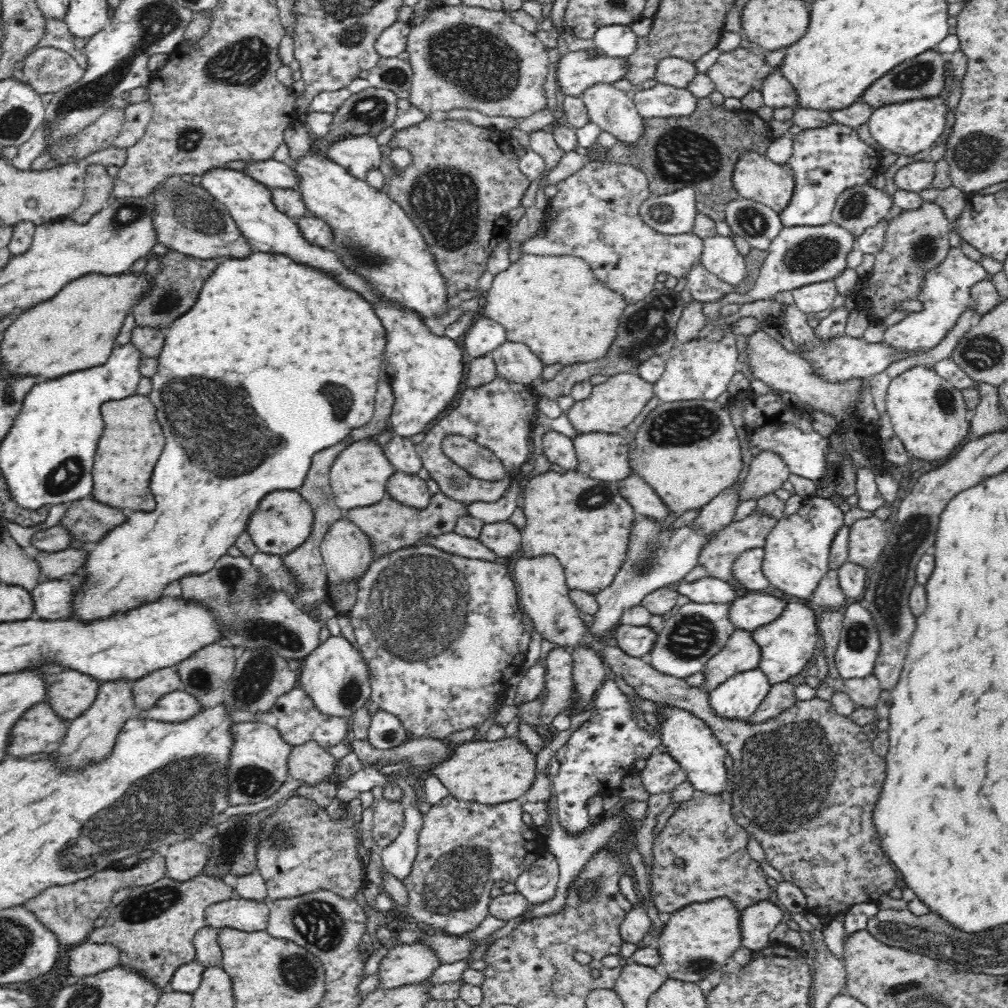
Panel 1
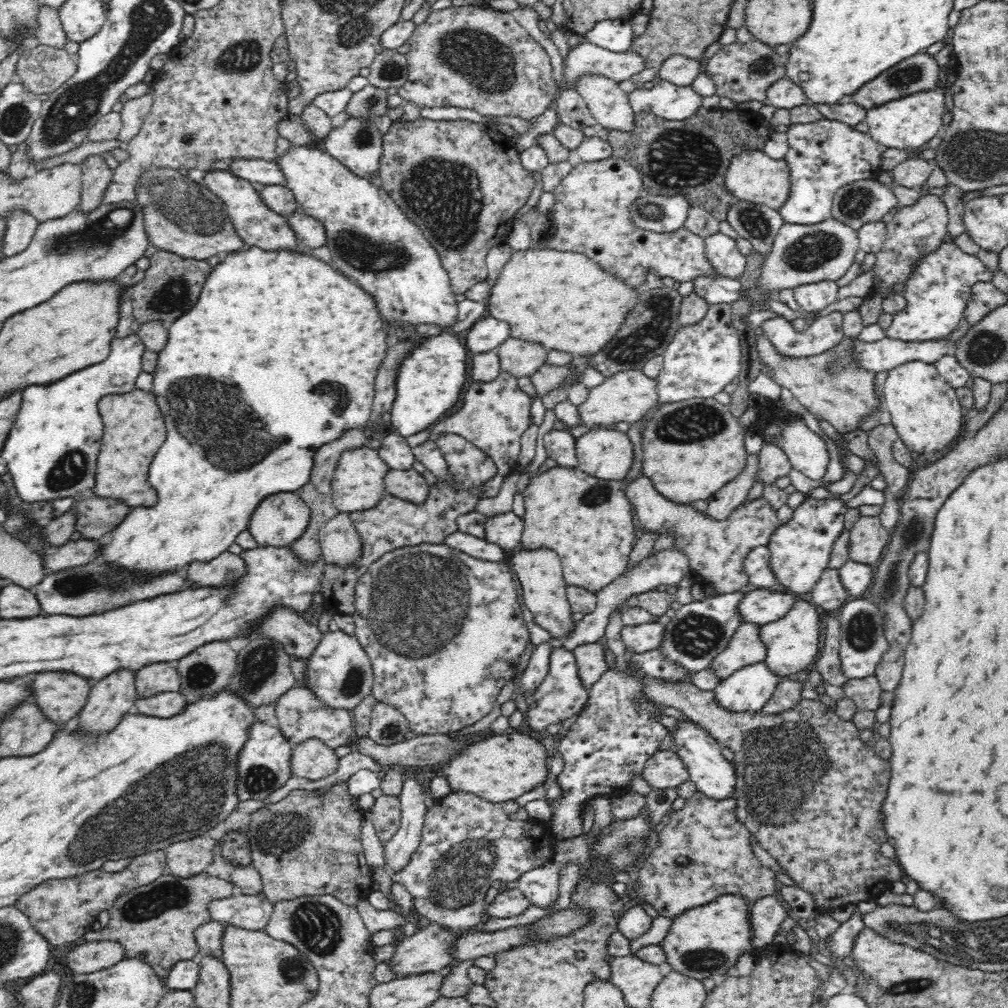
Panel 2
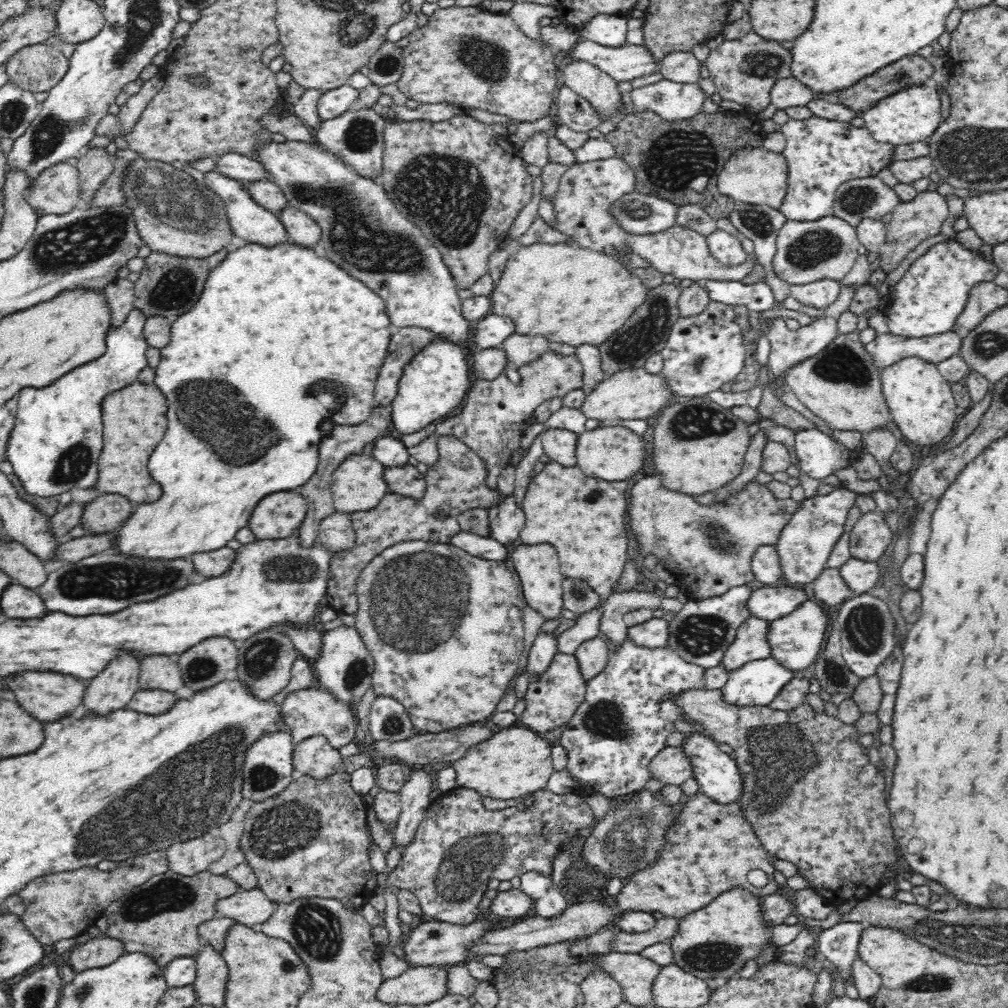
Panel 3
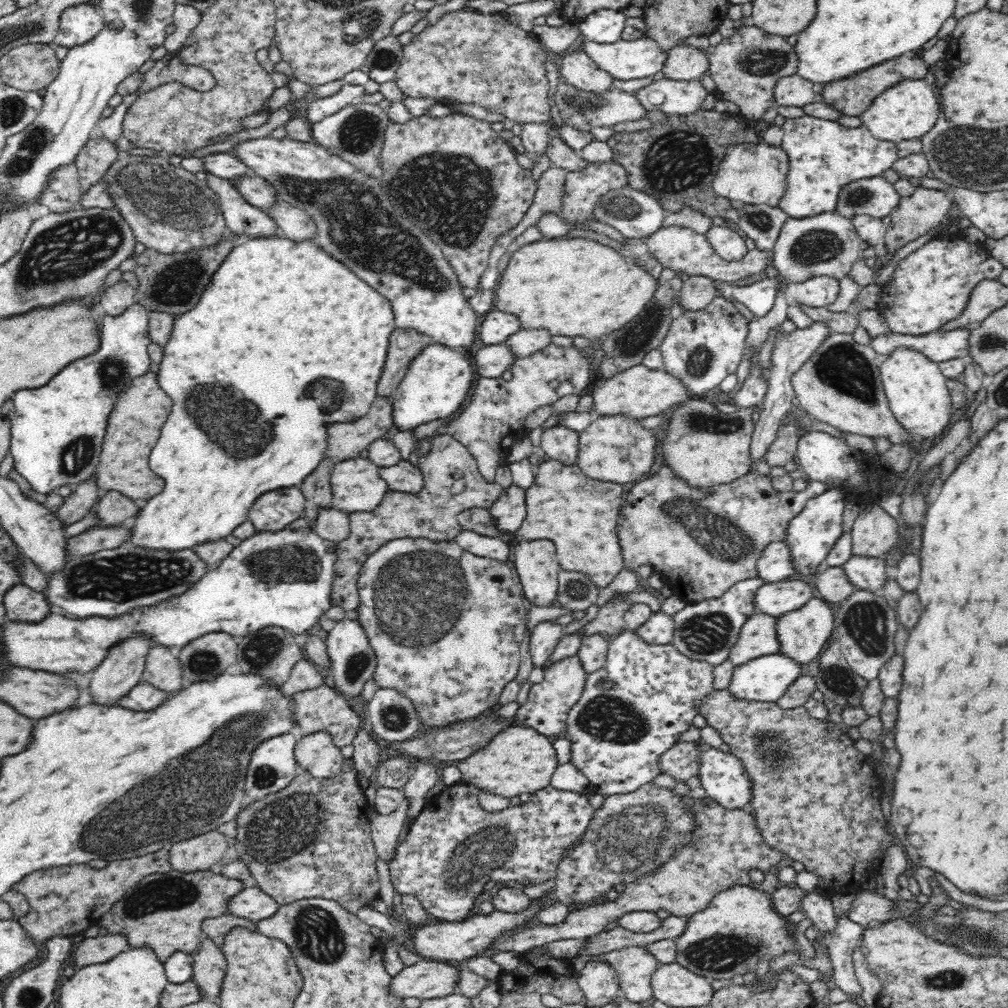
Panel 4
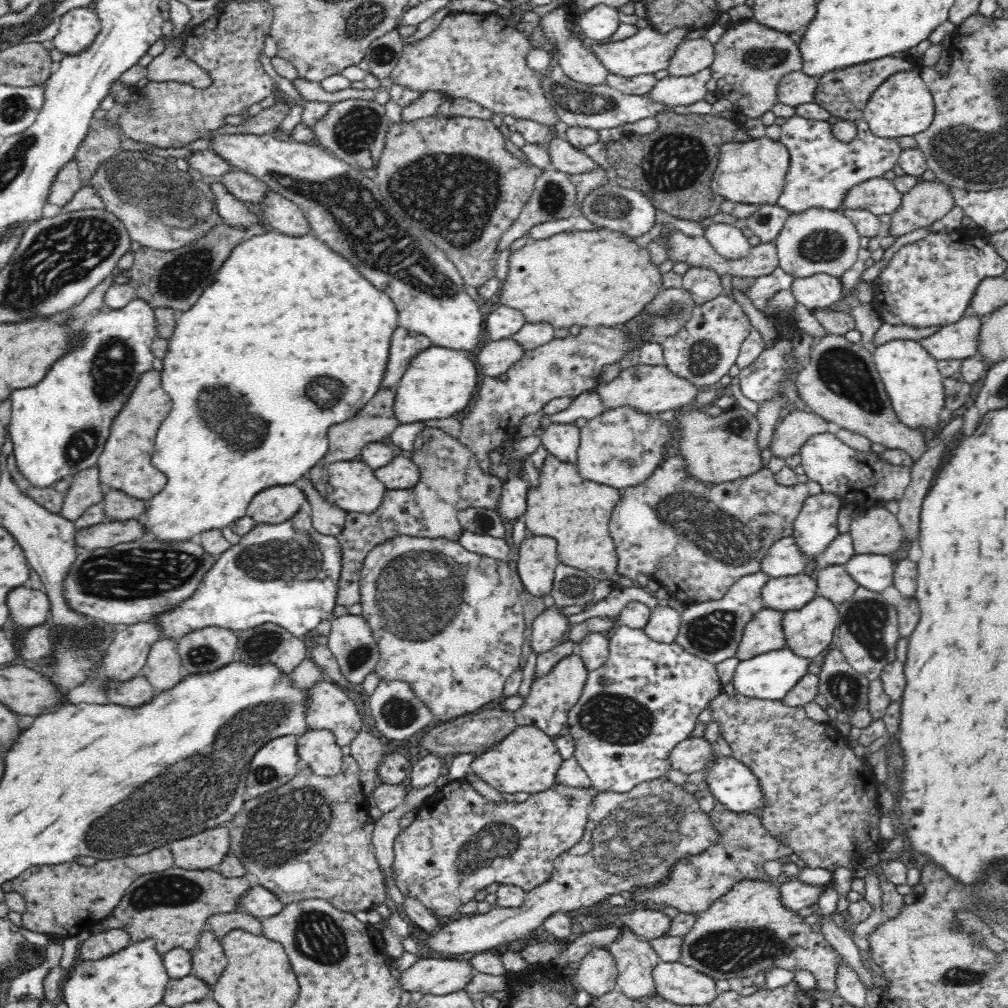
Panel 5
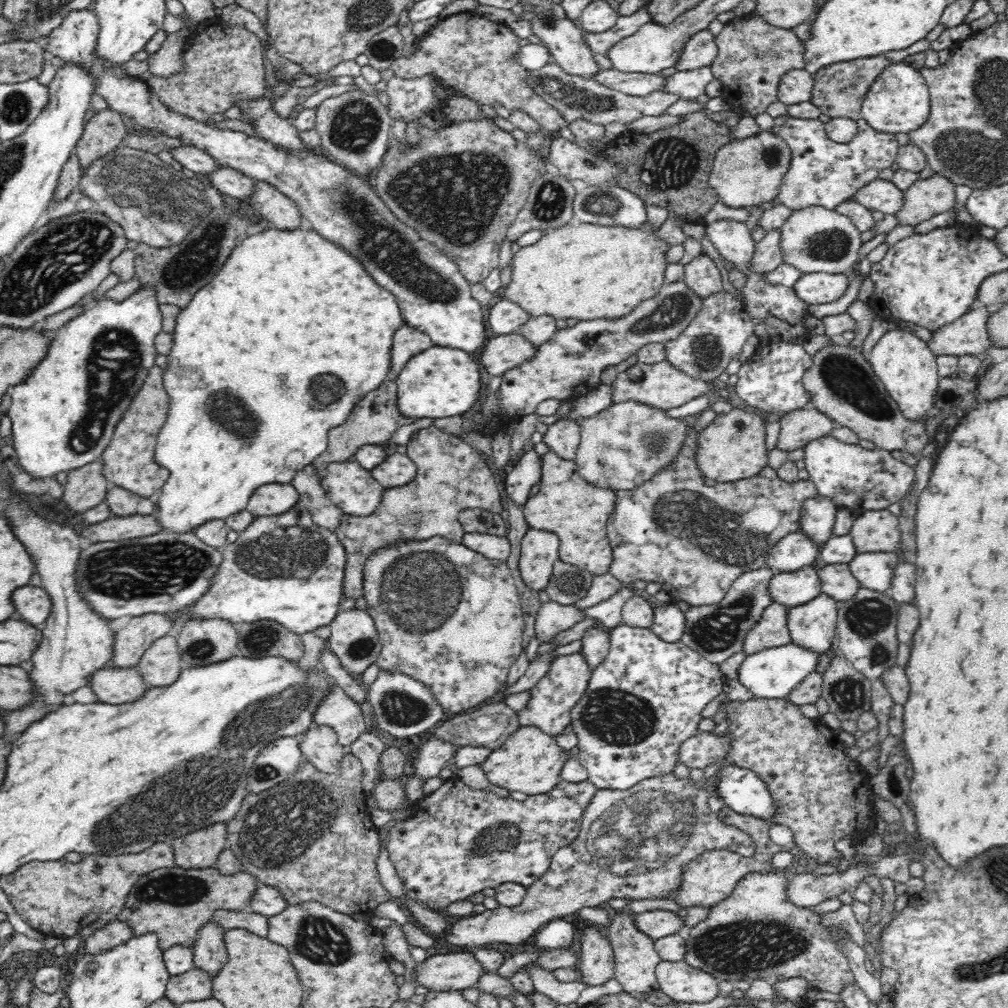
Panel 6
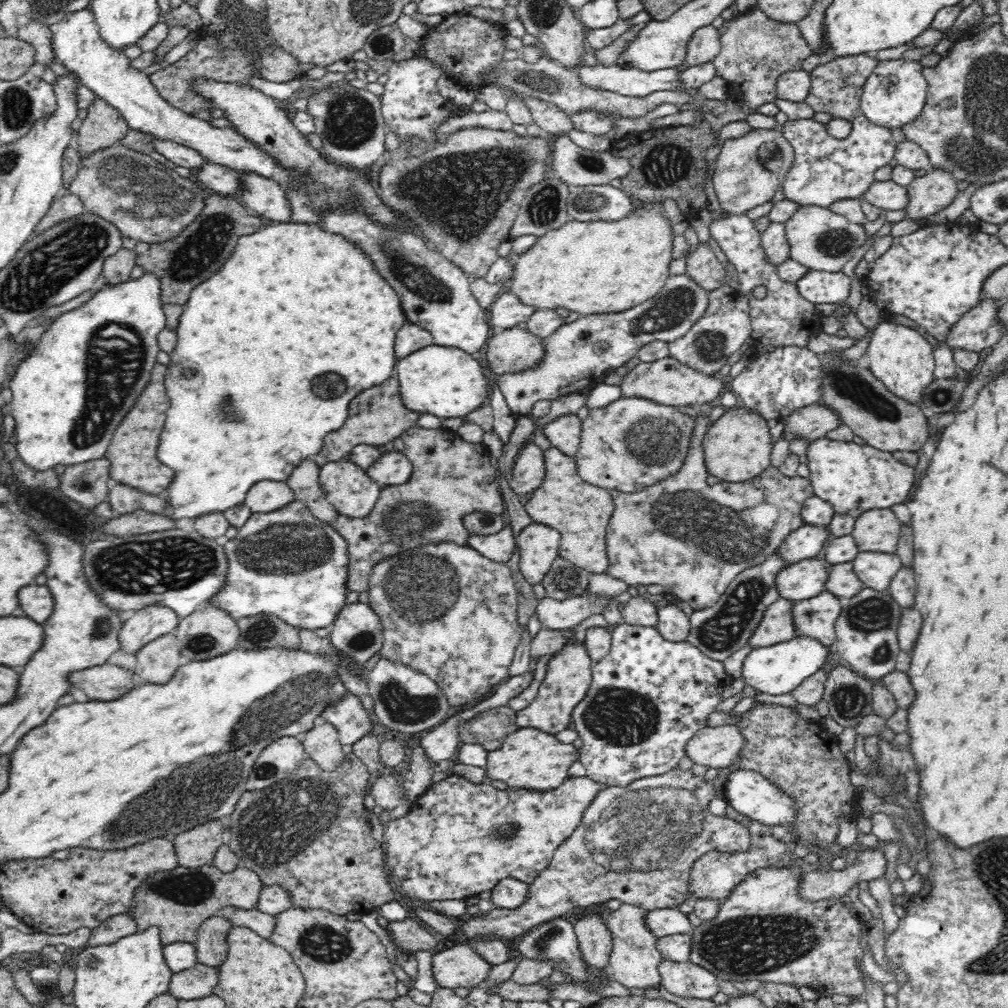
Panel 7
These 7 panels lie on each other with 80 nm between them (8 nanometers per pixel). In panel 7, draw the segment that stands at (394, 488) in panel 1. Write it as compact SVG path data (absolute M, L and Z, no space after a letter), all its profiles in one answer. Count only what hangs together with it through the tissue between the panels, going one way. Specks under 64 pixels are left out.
M395 450L382 454L366 471L379 485L388 487L408 482L413 466L403 452Z

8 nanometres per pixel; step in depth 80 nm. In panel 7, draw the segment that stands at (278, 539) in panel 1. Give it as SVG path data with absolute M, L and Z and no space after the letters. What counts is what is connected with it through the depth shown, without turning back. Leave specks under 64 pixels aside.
M263 480L246 493L245 505L252 513L274 512L295 501L294 491L284 481Z

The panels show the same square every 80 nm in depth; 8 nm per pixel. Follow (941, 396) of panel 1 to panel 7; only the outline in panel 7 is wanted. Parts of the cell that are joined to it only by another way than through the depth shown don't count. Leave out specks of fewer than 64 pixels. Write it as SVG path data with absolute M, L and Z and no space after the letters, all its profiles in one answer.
M889 320L878 324L875 328L867 354L871 373L886 385L886 389L894 396L921 407L923 394L935 379L935 348L925 340L920 333L906 326L896 325Z

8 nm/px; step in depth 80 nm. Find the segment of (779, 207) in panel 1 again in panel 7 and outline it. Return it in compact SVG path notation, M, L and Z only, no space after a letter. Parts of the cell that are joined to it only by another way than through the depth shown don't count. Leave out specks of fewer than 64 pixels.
M753 129L742 138L721 142L721 146L714 152L713 157L715 162L711 180L716 196L720 201L720 208L722 211L732 213L732 215L743 215L757 206L771 202L792 166L794 151L780 132Z

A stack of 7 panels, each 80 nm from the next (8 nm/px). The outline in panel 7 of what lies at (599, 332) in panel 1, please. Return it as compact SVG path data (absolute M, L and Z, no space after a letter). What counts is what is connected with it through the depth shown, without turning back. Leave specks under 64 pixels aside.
M646 203L646 208L638 208L630 217L623 218L619 221L588 221L581 223L580 221L571 219L556 230L549 230L544 236L539 236L536 244L520 252L515 261L512 276L510 293L516 295L523 305L539 310L554 310L564 315L569 312L577 312L580 316L600 314L600 313L617 313L624 312L637 304L642 304L645 300L651 299L660 292L664 286L666 279L669 277L668 264L672 260L672 229L670 229L670 220L663 216L664 209L660 203Z

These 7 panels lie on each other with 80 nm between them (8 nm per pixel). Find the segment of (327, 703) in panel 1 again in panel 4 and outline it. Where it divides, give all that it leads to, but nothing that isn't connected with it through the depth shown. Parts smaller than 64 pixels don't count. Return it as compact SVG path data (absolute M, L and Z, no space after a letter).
M344 619L323 637L328 651L328 666L322 670L325 681L348 701L359 697L365 684L373 680L377 664L376 653L368 643L364 628L357 620Z

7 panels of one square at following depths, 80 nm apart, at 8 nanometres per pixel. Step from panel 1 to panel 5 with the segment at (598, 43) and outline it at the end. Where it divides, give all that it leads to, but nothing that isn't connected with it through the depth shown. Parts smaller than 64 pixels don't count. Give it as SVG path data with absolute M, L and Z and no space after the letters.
M599 4L578 15L576 26L592 41L603 42L616 32L621 23L618 13L618 9Z

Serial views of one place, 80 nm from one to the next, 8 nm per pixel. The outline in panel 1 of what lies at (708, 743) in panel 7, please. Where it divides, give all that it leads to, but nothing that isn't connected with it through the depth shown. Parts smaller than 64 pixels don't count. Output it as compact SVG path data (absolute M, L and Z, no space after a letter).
M656 753L648 757L646 766L639 774L642 788L653 794L671 792L678 784L686 782L687 776L668 753Z

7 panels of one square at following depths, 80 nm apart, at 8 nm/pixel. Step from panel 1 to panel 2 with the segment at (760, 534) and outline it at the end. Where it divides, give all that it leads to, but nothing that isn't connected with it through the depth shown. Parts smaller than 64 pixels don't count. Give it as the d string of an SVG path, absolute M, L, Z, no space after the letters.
M640 476L624 484L624 494L633 506L638 529L643 532L674 532L676 549L684 551L690 559L692 573L696 573L696 582L710 583L718 593L746 591L748 576L744 573L745 557L757 547L767 546L770 535L780 520L776 511L768 505L764 497L749 503L742 503L725 521L716 521L704 513L698 513L690 505L679 505L662 496L648 477Z

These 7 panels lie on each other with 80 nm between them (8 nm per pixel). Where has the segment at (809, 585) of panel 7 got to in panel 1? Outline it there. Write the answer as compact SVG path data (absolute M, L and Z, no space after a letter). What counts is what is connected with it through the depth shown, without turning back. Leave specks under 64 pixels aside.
M743 592L729 609L729 620L735 630L753 631L773 622L787 606L784 600L758 592Z

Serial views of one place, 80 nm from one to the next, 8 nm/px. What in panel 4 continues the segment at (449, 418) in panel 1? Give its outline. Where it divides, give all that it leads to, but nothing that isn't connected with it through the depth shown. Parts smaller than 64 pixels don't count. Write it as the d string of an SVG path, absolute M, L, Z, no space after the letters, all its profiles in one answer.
M552 343L529 357L516 359L511 364L511 369L512 380L505 380L502 376L478 378L468 406L457 418L439 426L432 436L414 442L412 453L418 458L427 457L433 440L438 435L449 434L475 456L482 476L494 483L496 470L503 464L509 448L517 443L515 432L524 430L525 421L529 420L530 414L540 406L555 403L560 397L583 394L592 376L588 359L578 348L560 348Z

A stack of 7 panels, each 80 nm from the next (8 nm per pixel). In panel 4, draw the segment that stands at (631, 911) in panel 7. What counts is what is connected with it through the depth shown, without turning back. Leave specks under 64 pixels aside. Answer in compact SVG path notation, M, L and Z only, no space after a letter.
M628 947L602 954L584 954L571 960L579 972L589 962L608 963L618 975L621 995L634 1003L649 1004L653 1000L651 976L659 967L656 957L645 947Z

